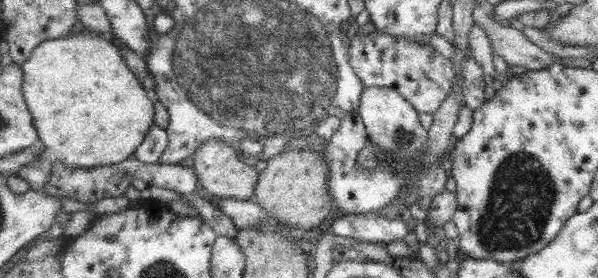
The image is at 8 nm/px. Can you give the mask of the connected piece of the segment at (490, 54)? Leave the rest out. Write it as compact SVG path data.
M473 25L469 30L469 52L473 60L481 65L484 72L494 78L496 85L504 80L503 75L495 70L494 57L496 54L484 27Z

